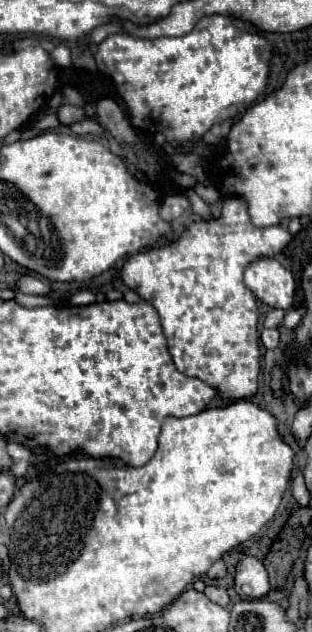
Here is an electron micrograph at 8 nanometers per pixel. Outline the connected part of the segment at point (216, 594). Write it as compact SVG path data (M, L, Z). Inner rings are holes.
M207 586L207 588L205 588L205 596L207 596L211 602L219 604L219 606L227 606L227 604L229 604L229 596L227 596L227 590L223 590L223 588Z

